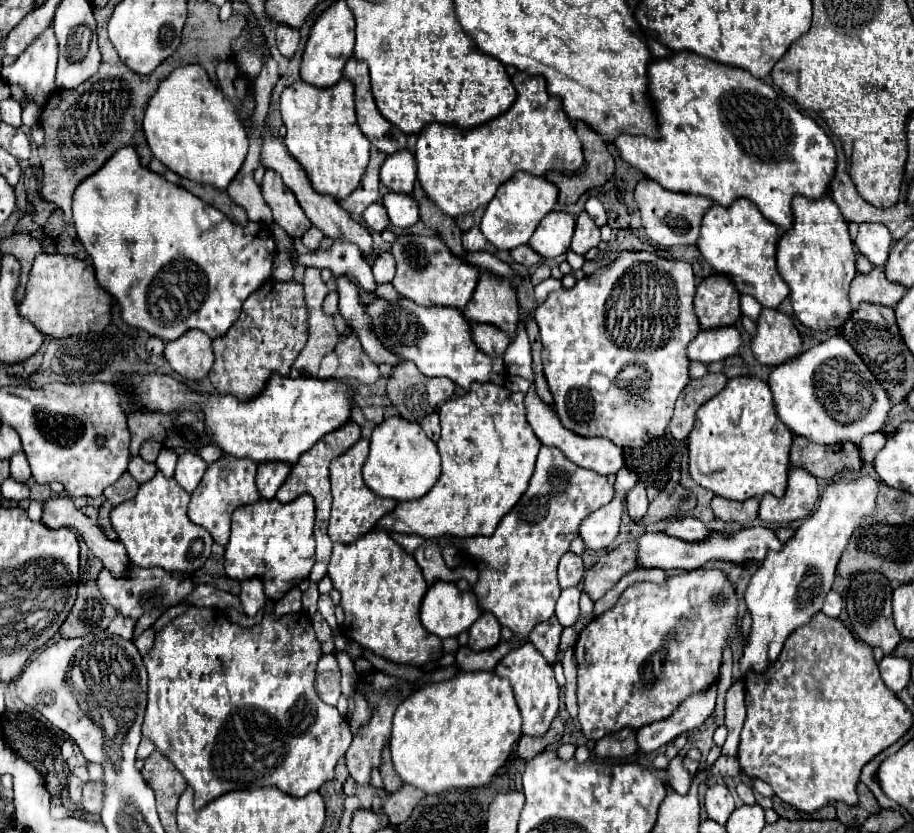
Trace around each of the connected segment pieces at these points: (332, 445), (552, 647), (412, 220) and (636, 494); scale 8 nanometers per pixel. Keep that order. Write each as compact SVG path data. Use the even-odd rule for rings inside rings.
M348 420L346 424L342 424L338 430L326 434L320 438L320 442L314 444L314 448L310 448L306 454L302 454L298 458L298 462L292 466L286 482L280 486L280 490L276 492L276 500L280 502L290 502L302 494L310 494L316 500L316 522L314 522L314 540L316 540L316 564L310 572L310 580L320 582L326 576L326 568L328 568L328 560L332 554L332 540L328 536L328 516L330 516L330 504L332 504L332 494L330 494L330 480L328 480L328 464L332 458L336 458L338 454L346 452L352 444L356 444L360 440L360 426L352 420Z
M552 616L550 620L538 624L534 628L534 632L530 632L530 642L542 652L542 656L550 664L556 662L556 650L558 650L558 644L560 644L560 632L562 632L562 626L560 626L556 616Z
M388 192L382 198L382 206L386 208L390 224L394 228L406 230L418 222L418 204L414 202L414 198L410 194Z
M640 482L634 490L628 492L626 508L634 522L638 522L646 514L646 486L644 486L644 482Z

